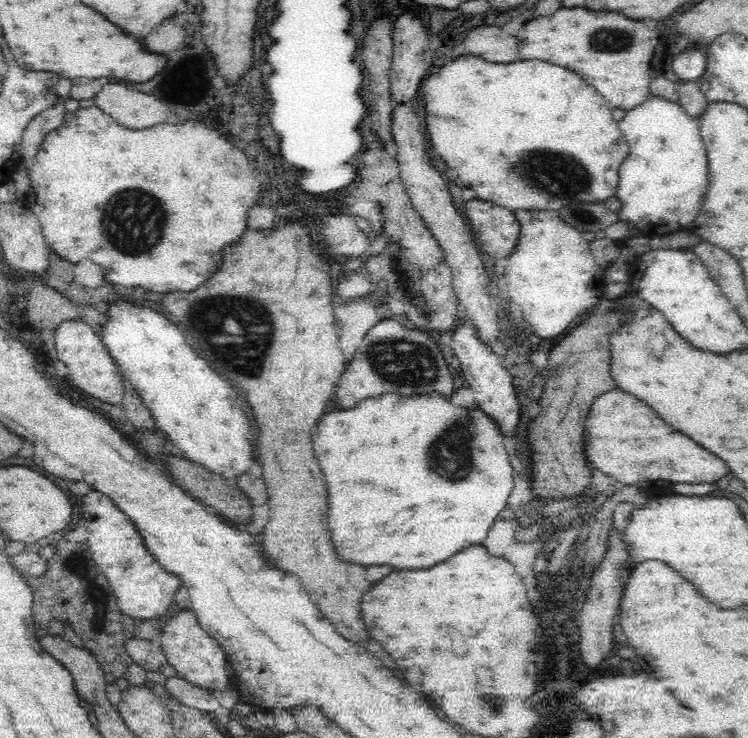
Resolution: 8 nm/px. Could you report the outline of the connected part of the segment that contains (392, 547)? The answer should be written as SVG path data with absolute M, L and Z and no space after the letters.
M428 392L428 394L382 394L380 398L364 398L356 402L350 410L342 409L331 411L320 417L311 436L315 458L319 467L324 472L324 478L328 482L328 524L331 539L335 546L336 554L348 562L362 564L362 566L382 566L390 564L398 570L418 570L434 566L436 562L442 562L450 558L452 554L472 546L481 544L486 540L492 523L498 519L511 495L514 486L513 466L511 456L507 451L505 437L500 432L495 420L492 420L479 406L466 408L450 402L443 394Z

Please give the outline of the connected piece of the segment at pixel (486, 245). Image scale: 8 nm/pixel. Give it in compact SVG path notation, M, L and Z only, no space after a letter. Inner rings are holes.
M473 199L464 203L464 214L470 220L472 237L478 240L488 256L497 259L512 254L520 231L513 211Z

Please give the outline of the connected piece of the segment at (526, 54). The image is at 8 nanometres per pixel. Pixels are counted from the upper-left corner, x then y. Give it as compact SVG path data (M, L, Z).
M560 8L552 15L525 22L515 37L520 60L540 58L576 70L606 98L610 110L632 110L651 97L649 86L654 76L650 60L654 58L660 34L648 30L642 22L618 16L618 12L604 14L586 8Z

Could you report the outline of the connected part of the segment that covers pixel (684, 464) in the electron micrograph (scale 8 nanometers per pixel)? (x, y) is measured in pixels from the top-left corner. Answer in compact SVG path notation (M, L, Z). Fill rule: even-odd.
M612 390L596 398L586 420L584 442L592 468L616 478L622 484L638 484L646 480L702 484L716 482L730 472L718 456L692 442L688 436L672 430L672 426L668 426L652 408L622 390ZM652 420L654 426L650 428ZM634 424L638 428L634 428Z

